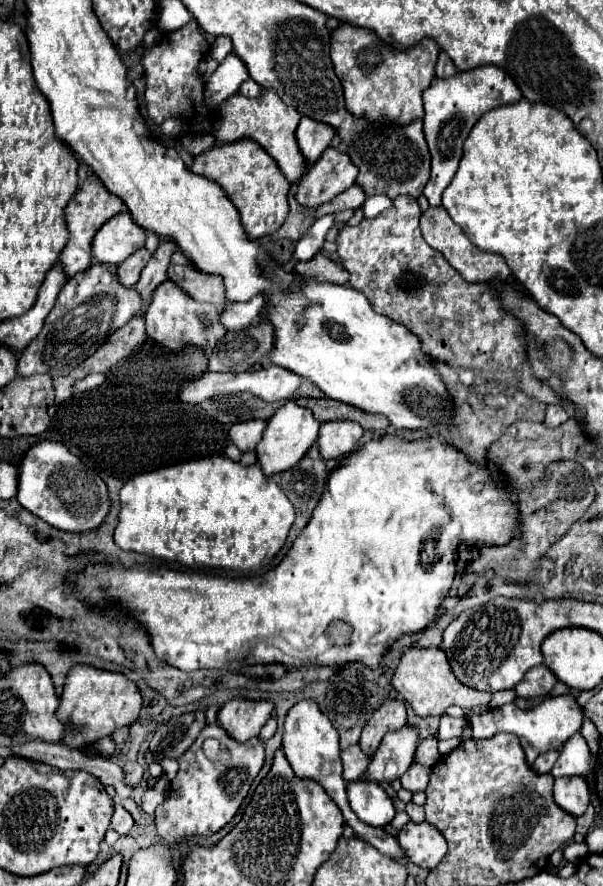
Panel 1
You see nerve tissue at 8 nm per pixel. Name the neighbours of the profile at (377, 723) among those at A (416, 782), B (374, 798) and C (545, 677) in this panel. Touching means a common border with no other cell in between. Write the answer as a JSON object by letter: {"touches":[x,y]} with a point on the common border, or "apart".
{"A":"apart","B":"apart","C":"apart"}

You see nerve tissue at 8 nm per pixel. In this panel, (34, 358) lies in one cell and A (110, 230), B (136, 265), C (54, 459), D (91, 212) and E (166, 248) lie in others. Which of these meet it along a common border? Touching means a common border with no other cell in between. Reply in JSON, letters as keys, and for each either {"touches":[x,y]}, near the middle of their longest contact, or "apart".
{"A":{"touches":[105,264]},"B":{"touches":[119,280]},"C":"apart","D":{"touches":[82,271]},"E":{"touches":[140,298]}}

